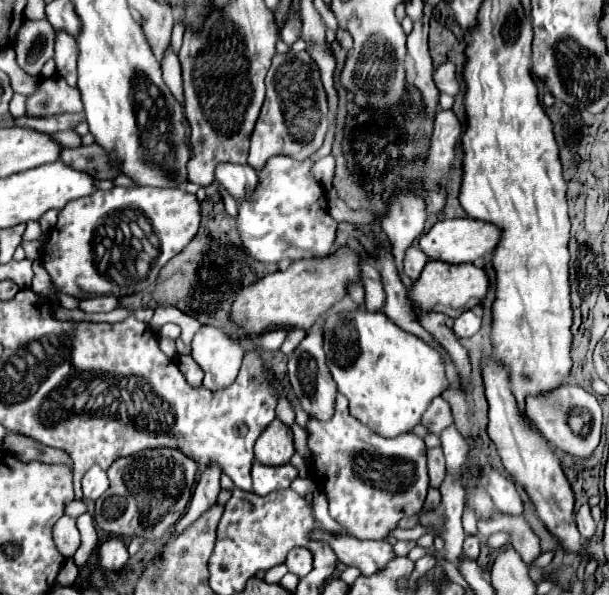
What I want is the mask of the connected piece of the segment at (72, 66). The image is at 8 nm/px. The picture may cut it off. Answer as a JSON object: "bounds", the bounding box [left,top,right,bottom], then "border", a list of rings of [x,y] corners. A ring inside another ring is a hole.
{"bounds":[55,31,77,87],"border":[[[57,31],[55,61],[57,61],[57,69],[65,75],[67,83],[75,87],[77,85],[77,47],[73,47],[73,37],[67,31]]]}

